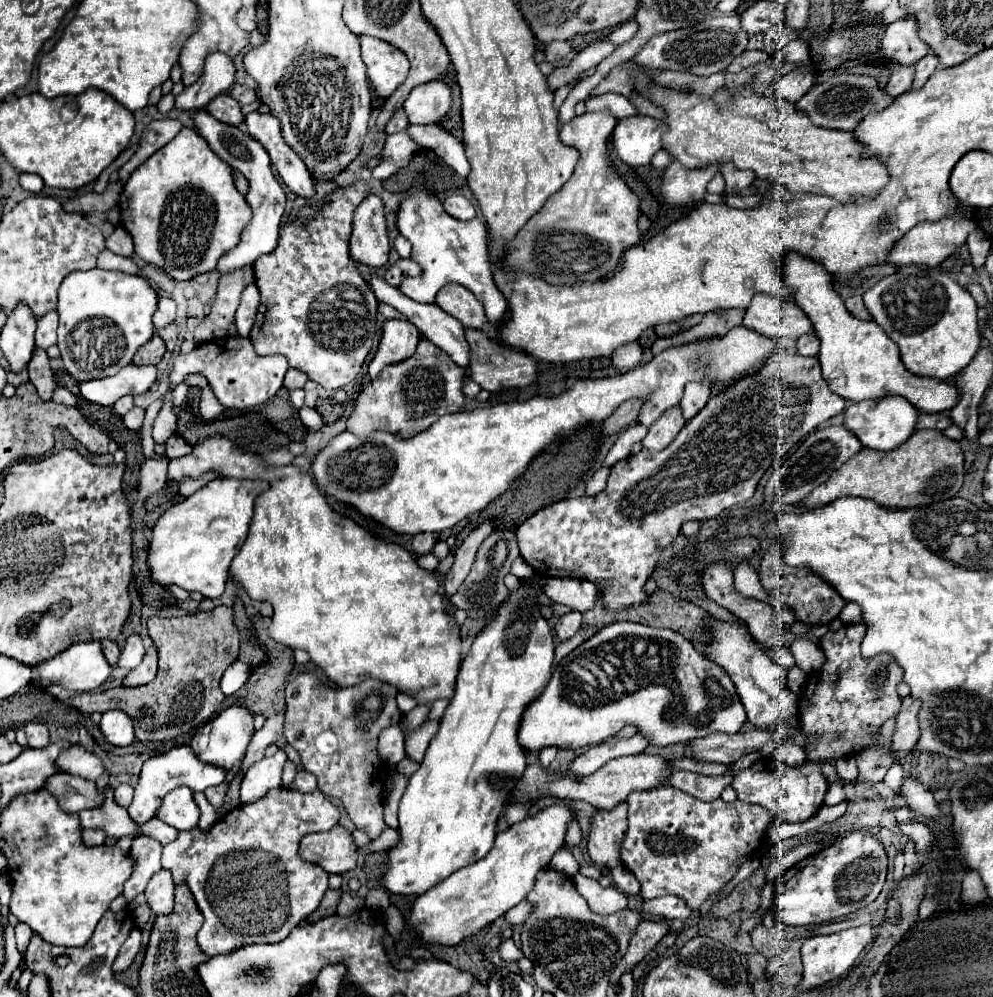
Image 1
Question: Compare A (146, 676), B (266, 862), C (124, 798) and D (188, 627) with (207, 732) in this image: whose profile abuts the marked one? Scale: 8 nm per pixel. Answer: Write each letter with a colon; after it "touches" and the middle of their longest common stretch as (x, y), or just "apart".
A: apart
B: apart
C: apart
D: touches (203, 723)

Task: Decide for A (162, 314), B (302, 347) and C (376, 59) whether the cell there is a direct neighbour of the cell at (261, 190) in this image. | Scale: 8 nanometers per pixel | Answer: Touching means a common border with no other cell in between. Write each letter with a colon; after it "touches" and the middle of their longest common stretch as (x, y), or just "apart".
A: apart
B: touches (273, 249)
C: apart

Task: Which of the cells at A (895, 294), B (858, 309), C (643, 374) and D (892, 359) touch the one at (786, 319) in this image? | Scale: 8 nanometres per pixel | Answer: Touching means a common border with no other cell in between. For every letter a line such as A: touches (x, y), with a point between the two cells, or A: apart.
A: apart
B: apart
C: touches (759, 332)
D: touches (805, 314)

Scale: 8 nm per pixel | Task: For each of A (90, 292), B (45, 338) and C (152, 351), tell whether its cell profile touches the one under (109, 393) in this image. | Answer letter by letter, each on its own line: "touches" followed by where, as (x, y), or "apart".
A: touches (106, 376)
B: apart
C: touches (143, 365)

